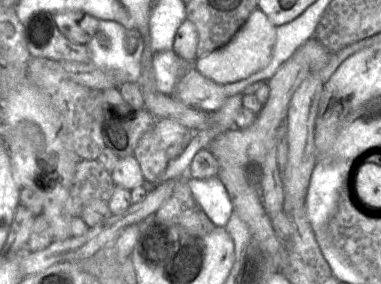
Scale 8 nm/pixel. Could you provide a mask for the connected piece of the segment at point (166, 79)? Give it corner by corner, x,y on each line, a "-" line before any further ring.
173,50
157,52
153,55
152,63
155,73
156,89
164,94
170,95
181,77
182,63

